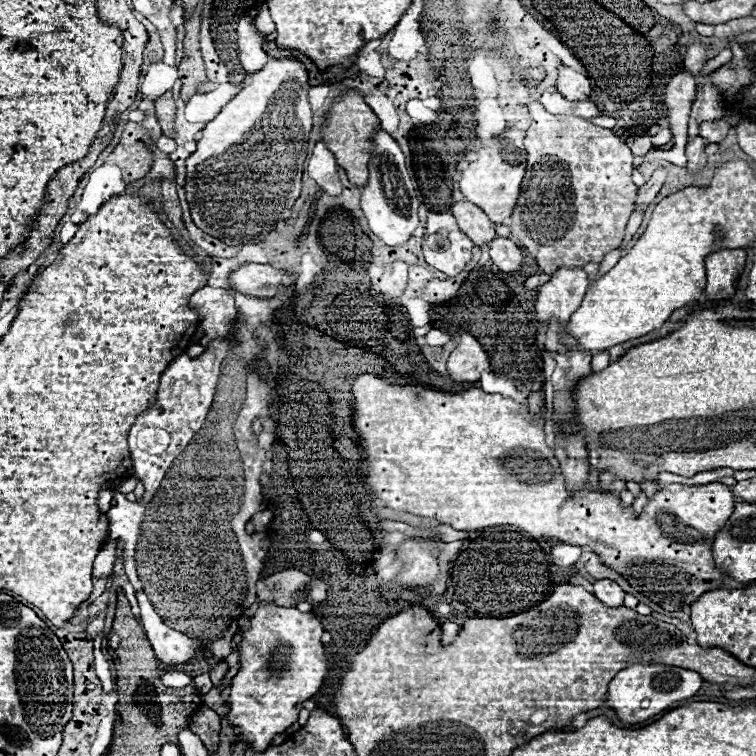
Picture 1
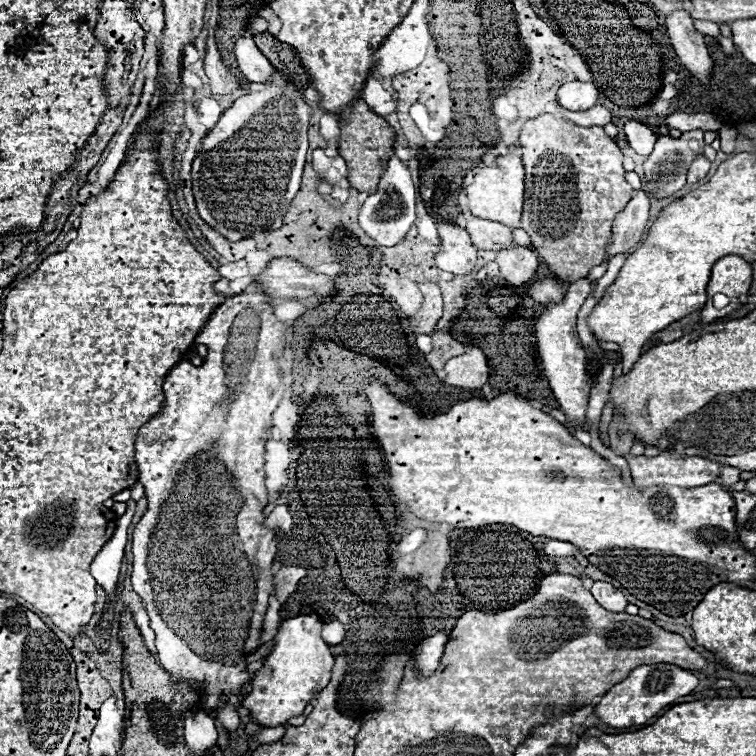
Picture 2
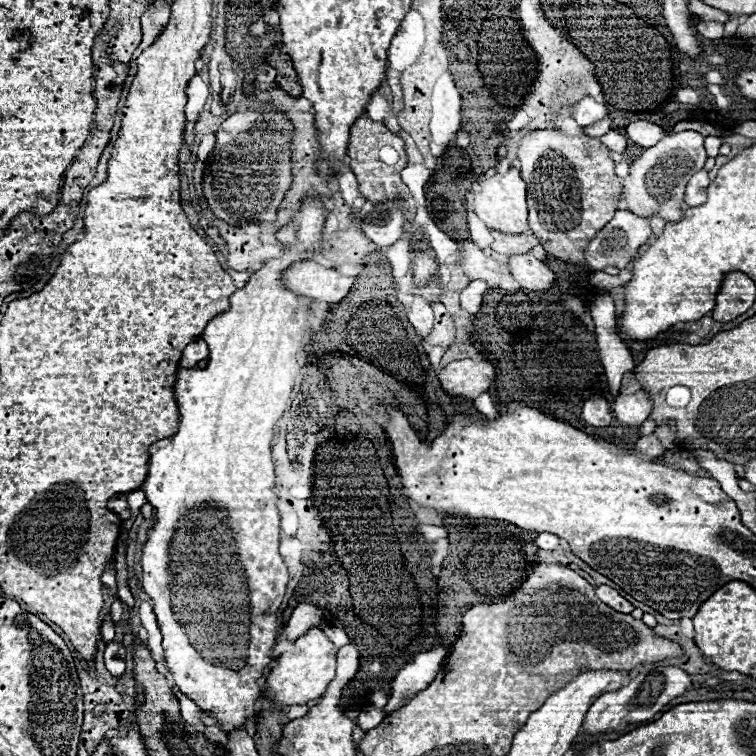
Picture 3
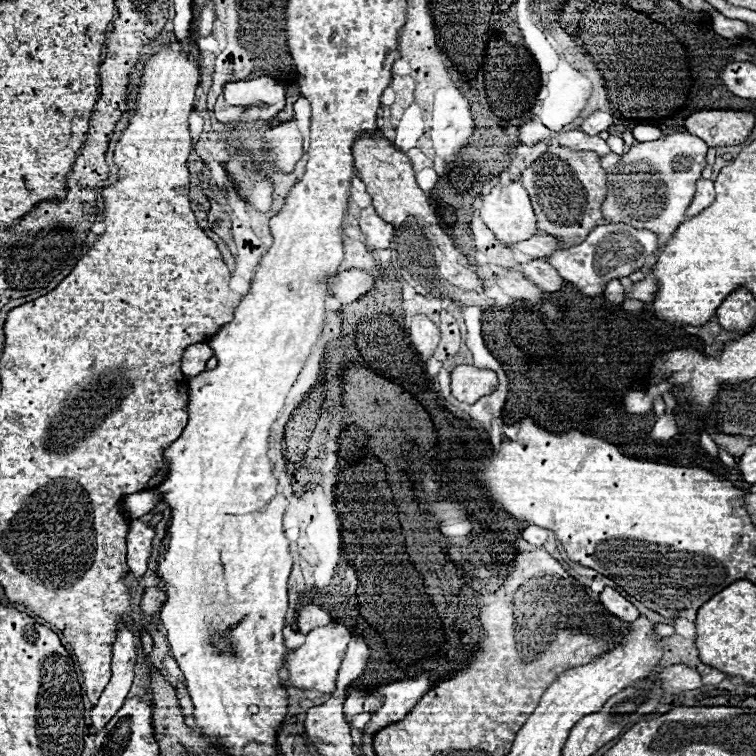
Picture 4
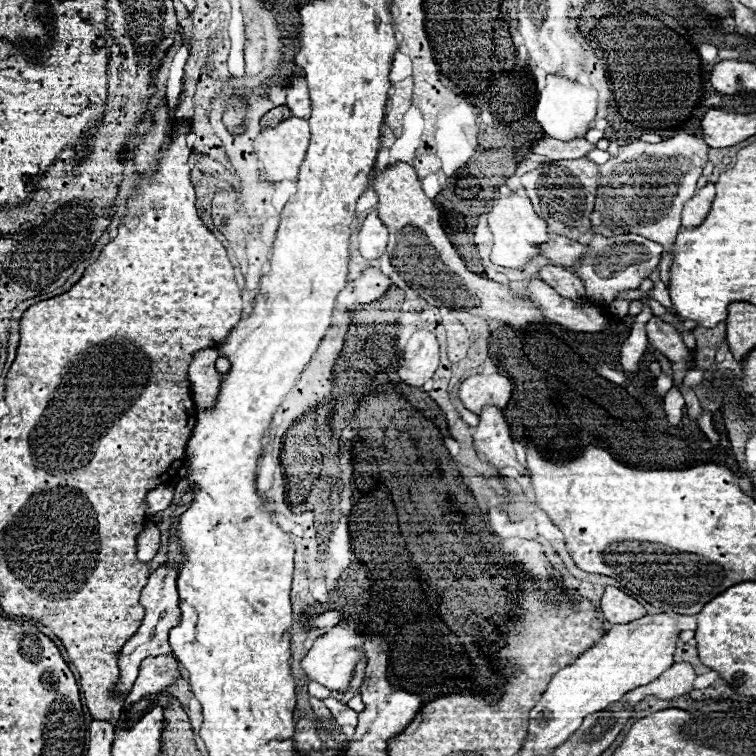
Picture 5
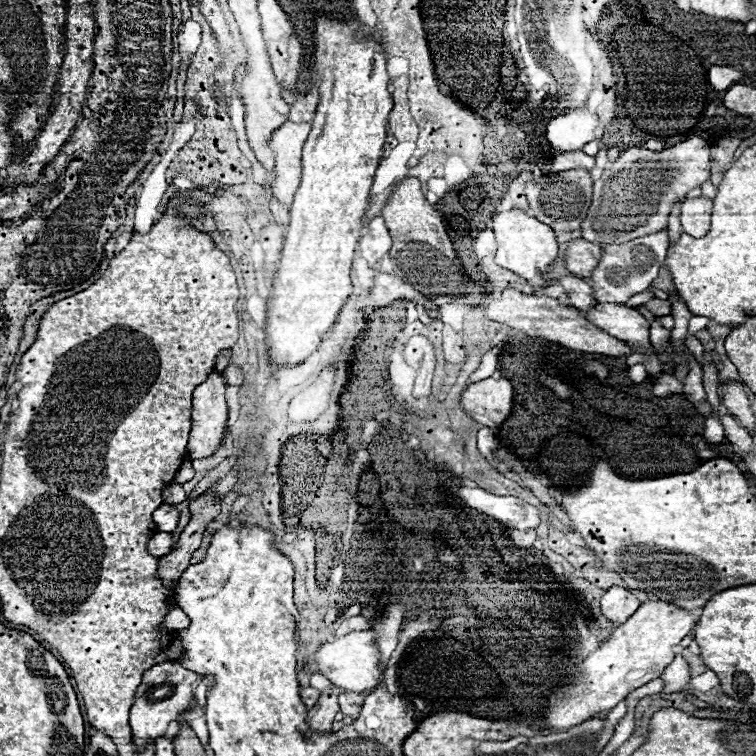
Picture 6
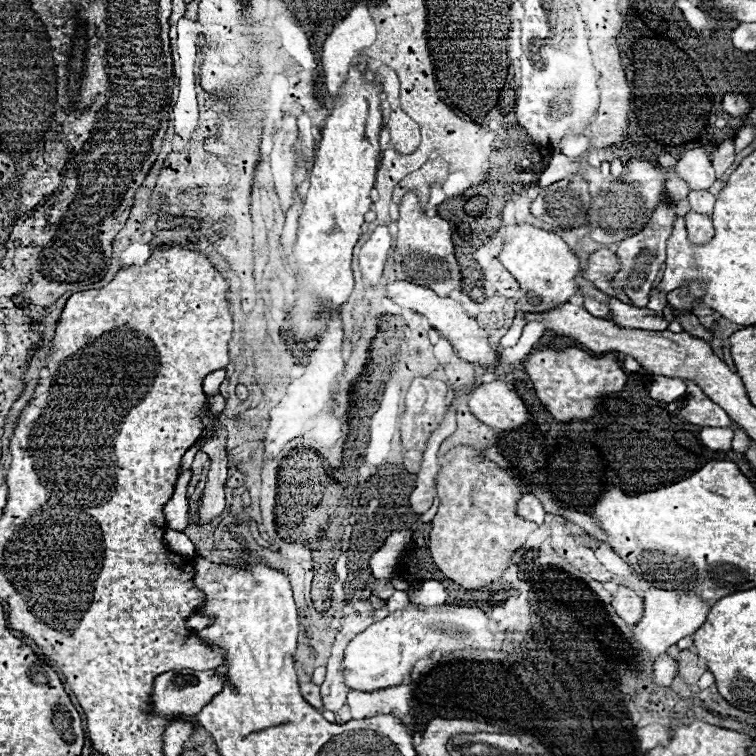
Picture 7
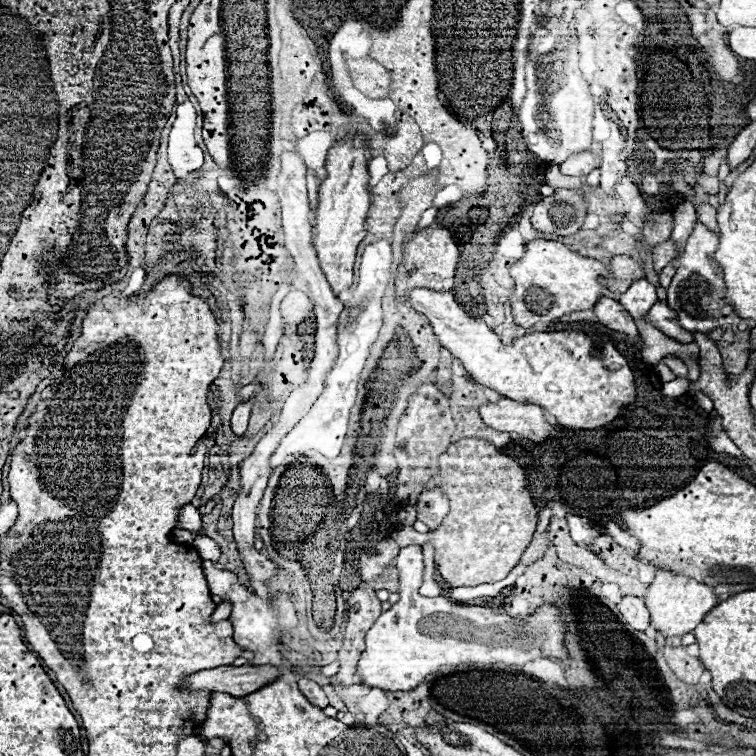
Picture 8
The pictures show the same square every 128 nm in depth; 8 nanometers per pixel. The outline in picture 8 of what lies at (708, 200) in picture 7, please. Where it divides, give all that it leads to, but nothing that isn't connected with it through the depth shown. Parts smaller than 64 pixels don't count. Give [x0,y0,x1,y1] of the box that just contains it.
[696,202,718,234]

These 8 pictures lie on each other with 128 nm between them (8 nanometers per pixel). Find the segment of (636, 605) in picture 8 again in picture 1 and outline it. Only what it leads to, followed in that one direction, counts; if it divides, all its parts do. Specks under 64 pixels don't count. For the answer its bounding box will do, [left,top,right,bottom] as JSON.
[594,578,624,608]

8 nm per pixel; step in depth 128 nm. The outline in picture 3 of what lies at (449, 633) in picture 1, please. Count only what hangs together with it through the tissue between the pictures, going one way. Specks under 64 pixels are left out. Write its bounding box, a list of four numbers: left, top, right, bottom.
[384,646,446,714]

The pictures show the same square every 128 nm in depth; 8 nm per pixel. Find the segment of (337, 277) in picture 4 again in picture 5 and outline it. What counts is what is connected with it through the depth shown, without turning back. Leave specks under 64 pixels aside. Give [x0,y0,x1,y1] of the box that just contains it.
[352,268,392,304]

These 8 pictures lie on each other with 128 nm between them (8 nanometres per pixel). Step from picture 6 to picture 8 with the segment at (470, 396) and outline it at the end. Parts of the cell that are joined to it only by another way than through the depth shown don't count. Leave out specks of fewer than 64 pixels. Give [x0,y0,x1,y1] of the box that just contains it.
[478,396,560,442]

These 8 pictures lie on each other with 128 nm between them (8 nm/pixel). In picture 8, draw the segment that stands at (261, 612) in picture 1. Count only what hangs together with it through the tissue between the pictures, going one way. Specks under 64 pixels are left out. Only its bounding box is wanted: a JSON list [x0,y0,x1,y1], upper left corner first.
[356,546,566,692]

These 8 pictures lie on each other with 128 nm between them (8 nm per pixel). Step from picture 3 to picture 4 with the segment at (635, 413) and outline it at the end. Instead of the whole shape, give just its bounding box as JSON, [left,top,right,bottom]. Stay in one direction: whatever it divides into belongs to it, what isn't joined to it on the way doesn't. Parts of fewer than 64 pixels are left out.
[622,382,671,416]

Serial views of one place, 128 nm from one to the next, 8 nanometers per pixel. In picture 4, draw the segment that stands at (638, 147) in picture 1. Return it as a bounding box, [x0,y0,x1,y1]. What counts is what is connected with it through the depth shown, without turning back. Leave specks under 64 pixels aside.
[632,124,662,142]

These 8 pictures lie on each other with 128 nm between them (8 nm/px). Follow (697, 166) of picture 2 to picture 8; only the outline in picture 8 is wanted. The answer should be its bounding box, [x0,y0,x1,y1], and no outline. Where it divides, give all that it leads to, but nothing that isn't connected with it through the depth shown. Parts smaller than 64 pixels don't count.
[668,222,724,332]

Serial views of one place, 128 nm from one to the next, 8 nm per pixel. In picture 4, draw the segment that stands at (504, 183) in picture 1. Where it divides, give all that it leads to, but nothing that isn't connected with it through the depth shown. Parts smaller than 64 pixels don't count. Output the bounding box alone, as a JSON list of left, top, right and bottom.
[476,180,538,244]

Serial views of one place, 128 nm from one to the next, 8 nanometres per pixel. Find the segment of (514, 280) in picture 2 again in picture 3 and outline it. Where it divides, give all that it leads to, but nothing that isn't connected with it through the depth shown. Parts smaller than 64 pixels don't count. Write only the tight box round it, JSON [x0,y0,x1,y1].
[508,254,554,290]

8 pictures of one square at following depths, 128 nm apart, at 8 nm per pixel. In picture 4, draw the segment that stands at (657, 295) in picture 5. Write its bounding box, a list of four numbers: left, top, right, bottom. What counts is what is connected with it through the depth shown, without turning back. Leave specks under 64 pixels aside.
[602,132,706,302]

